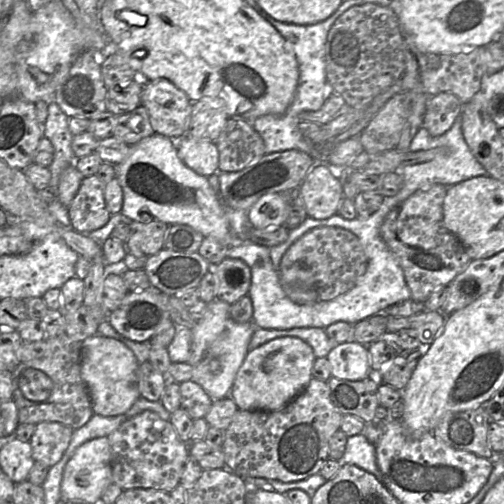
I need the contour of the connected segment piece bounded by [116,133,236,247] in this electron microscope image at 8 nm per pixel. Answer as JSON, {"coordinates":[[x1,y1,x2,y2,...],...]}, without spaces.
{"coordinates":[[155,133,133,145,130,155,116,165,116,178,123,189,121,214,129,220,148,222,153,218,168,225,188,225,204,237,211,237,227,247,236,244,230,232,223,204,210,186,208,177,197,174,183,163,178,155,178,145,175,140]]}

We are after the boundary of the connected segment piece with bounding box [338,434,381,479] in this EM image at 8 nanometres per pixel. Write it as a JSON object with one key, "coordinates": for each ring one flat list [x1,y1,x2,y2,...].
{"coordinates":[[363,434,348,437,344,455,338,463,341,467,345,464,356,465,373,474,377,479,381,479,375,445,370,443]]}

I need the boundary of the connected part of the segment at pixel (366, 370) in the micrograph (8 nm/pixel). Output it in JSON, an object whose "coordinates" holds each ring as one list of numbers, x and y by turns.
{"coordinates":[[346,342,334,347,326,357,331,365,332,377,359,381,373,376,367,346]]}

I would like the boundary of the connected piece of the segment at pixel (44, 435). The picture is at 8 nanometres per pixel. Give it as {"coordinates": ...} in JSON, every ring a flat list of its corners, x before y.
{"coordinates":[[41,422,36,424,30,440,33,459,48,467,60,461,68,448,74,430,59,422]]}

